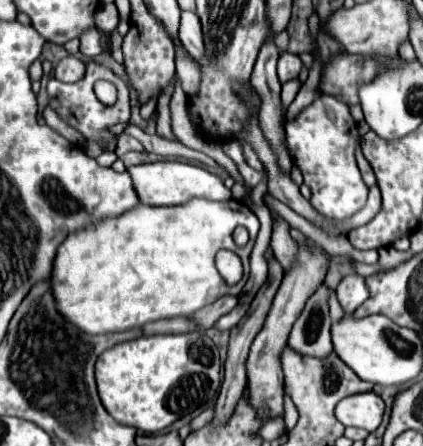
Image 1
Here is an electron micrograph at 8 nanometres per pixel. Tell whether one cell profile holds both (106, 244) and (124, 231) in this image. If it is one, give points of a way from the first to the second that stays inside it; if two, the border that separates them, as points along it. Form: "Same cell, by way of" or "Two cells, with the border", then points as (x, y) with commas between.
Same cell, by way of (113, 234)

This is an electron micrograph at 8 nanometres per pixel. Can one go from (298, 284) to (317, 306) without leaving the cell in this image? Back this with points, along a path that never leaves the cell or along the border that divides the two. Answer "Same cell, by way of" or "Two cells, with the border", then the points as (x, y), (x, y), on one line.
Two cells, with the border (287, 347), (290, 332), (296, 320), (303, 312), (307, 301), (314, 295), (319, 285), (324, 284)

